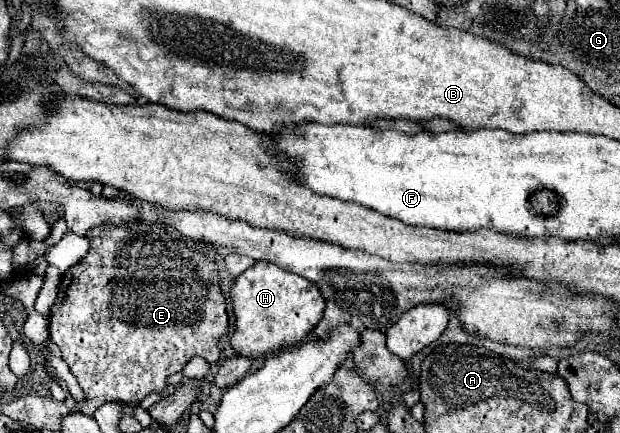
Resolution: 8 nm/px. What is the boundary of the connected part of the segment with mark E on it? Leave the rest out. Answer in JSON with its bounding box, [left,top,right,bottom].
[49,220,229,416]

